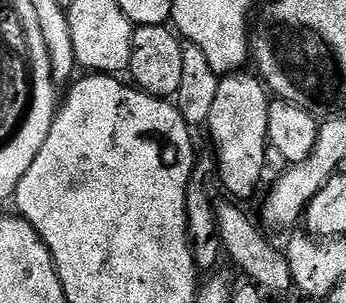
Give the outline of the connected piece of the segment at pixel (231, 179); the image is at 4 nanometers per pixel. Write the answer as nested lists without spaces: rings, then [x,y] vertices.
[[[233,73],[221,78],[206,132],[212,138],[211,150],[216,161],[218,183],[237,200],[248,199],[260,187],[260,178],[266,175],[265,161],[268,142],[269,92],[255,74]]]

